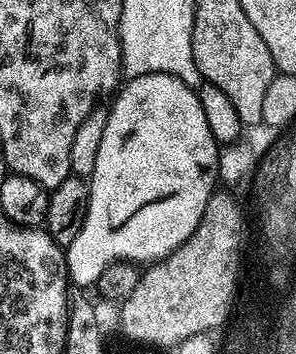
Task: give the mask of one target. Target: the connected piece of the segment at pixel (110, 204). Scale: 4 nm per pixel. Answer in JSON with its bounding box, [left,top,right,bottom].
[64,73,219,288]

